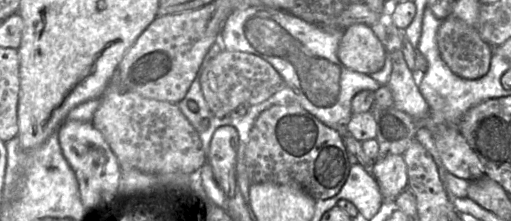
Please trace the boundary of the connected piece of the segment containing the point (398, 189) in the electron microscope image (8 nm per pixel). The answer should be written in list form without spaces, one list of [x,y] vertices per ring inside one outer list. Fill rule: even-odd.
[[[391,155],[375,160],[370,168],[383,201],[395,201],[397,196],[408,188],[407,168],[403,155]]]

